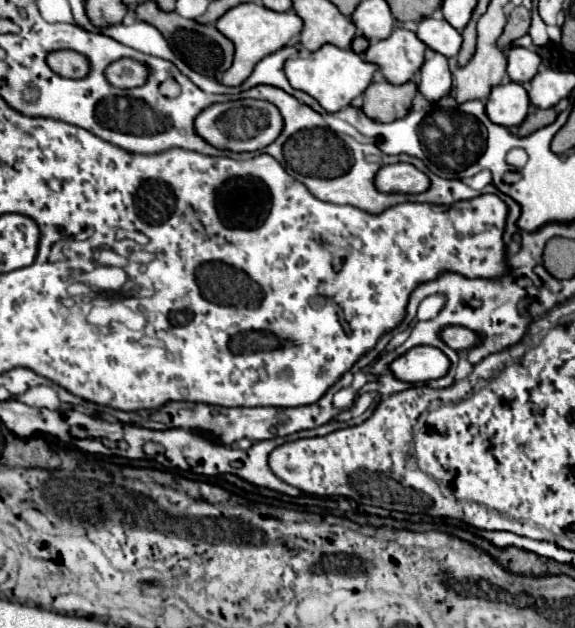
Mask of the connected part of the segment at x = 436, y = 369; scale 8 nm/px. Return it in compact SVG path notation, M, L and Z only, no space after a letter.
M414 347L392 365L398 379L408 383L428 383L440 379L450 369L450 359L438 347Z

